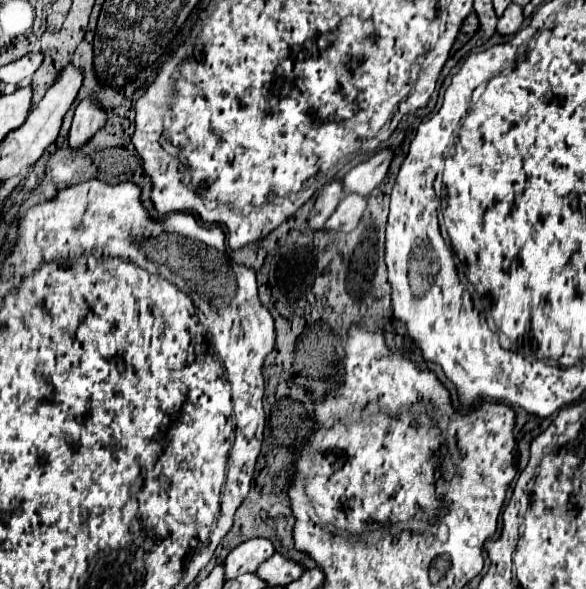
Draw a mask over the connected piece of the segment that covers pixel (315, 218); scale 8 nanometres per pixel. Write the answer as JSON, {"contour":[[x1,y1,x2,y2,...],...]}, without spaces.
{"contour":[[334,180,334,182,326,184,320,190,320,194,318,194,316,202,314,202,314,208,308,214,308,226,310,226,312,232,316,232,316,230,320,230,324,226,324,222,336,210,336,206,338,206,338,202,340,202,342,196,344,194,340,190,340,180]]}

